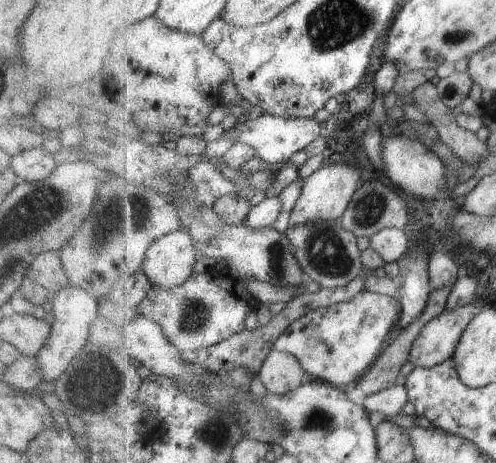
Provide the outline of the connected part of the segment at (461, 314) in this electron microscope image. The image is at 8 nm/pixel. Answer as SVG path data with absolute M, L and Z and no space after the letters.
M476 301L455 311L446 309L437 315L413 341L408 361L415 368L430 369L451 359L465 329L480 311Z

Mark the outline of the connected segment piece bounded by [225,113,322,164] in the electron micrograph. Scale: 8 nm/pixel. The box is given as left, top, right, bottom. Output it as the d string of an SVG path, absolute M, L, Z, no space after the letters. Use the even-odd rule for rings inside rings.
M263 113L260 117L237 124L225 133L229 133L237 143L253 145L258 157L266 163L277 164L277 162L287 163L296 152L305 151L307 146L322 136L322 125L317 124L313 117L298 120Z

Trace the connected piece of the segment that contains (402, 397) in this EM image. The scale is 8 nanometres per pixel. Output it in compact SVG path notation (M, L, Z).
M393 385L377 394L368 395L364 400L364 407L373 417L389 420L391 416L399 414L407 402L410 402L410 398L406 385Z

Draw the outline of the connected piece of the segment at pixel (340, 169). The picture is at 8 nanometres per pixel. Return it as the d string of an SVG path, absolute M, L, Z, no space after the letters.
M342 163L331 165L333 166L323 165L323 168L304 179L301 196L291 213L290 226L341 220L359 188L361 172L355 166L344 166Z

